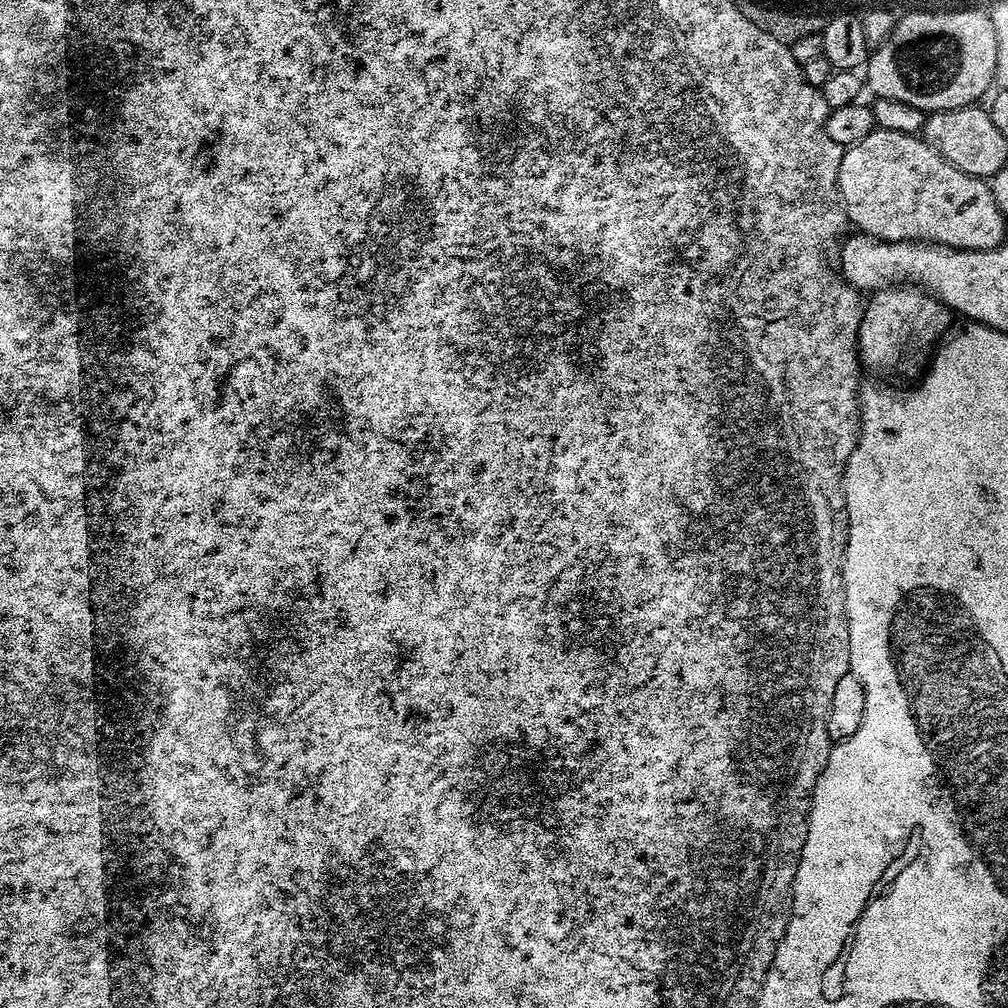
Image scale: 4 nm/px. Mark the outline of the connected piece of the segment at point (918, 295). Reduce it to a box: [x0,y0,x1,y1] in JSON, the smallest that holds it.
[856,286,953,377]

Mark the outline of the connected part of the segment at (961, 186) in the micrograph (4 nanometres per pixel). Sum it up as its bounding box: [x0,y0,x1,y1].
[838,128,1006,250]

